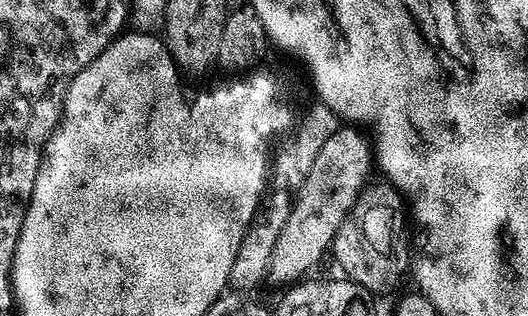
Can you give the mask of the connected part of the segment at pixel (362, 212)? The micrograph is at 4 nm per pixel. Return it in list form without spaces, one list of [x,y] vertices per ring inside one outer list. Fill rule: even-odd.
[[[379,181],[365,185],[354,208],[342,220],[330,251],[344,269],[343,277],[356,282],[372,296],[390,293],[410,266],[410,242],[404,239],[405,199],[395,186]]]

